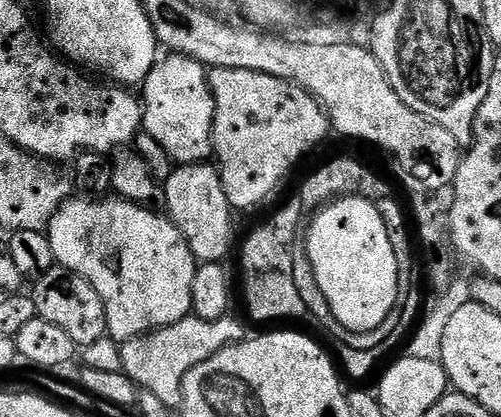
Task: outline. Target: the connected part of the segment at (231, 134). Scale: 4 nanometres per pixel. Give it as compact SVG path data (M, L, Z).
M218 67L208 76L216 105L212 125L214 162L220 171L222 188L233 211L252 210L260 206L280 186L280 181L303 160L327 134L330 134L328 115L312 95L296 86L262 72L244 71L242 68Z

